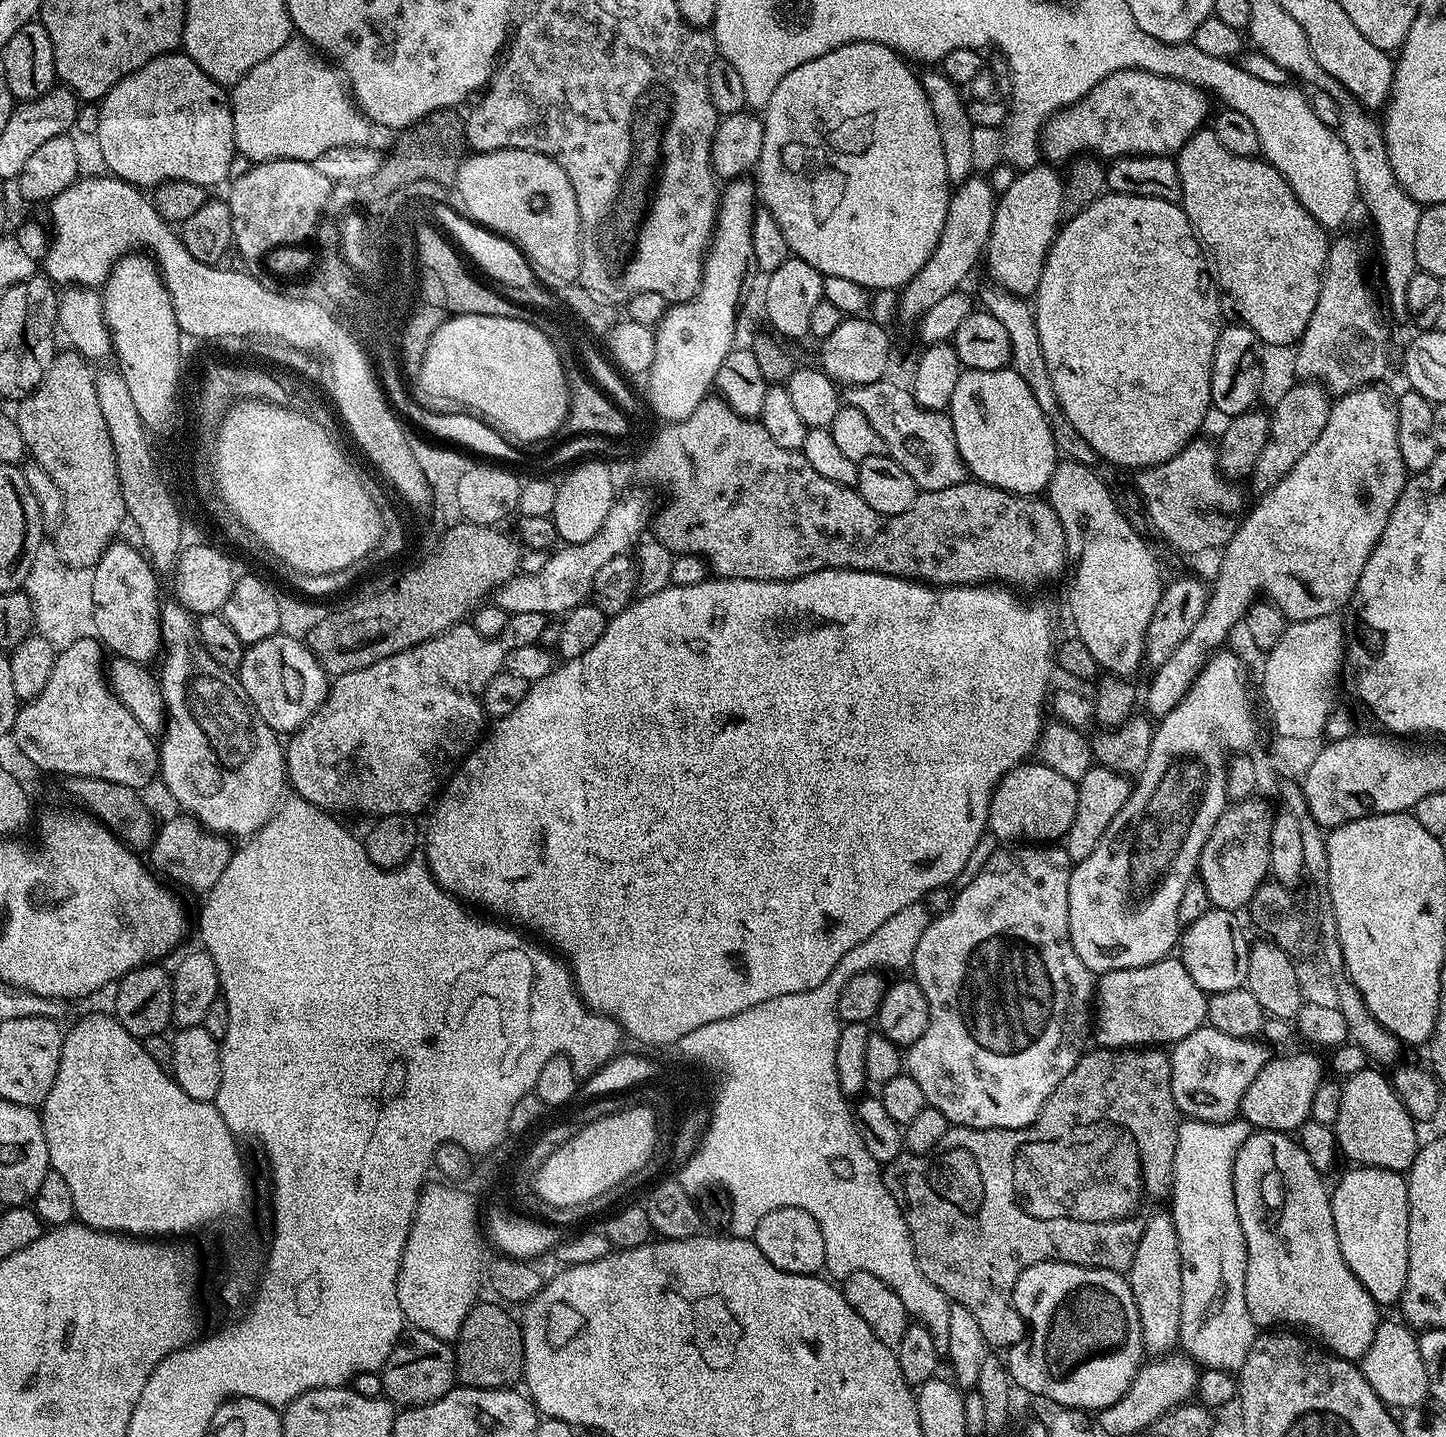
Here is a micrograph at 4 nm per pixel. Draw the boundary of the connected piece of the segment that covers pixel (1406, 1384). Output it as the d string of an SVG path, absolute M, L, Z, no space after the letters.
M1381 1319L1380 1325L1376 1328L1374 1342L1368 1347L1366 1354L1360 1357L1358 1367L1360 1373L1366 1378L1366 1382L1370 1382L1374 1394L1378 1394L1380 1401L1388 1405L1389 1409L1419 1408L1429 1399L1426 1366L1422 1362L1422 1354L1418 1350L1417 1333L1407 1323L1397 1320Z

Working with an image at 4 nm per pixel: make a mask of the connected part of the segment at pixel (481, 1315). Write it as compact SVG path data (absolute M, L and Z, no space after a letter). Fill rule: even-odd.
M479 1301L471 1308L454 1341L457 1381L467 1388L506 1388L517 1385L524 1370L523 1329L499 1303Z

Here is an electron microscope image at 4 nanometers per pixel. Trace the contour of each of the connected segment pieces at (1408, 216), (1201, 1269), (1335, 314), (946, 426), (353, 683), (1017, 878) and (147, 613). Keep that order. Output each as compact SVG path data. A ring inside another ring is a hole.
M1328 82L1324 84L1322 90L1328 94L1340 106L1340 124L1337 132L1340 135L1340 140L1347 148L1347 153L1350 154L1351 161L1354 167L1354 176L1357 195L1359 201L1365 204L1373 222L1376 224L1376 232L1379 238L1380 256L1382 258L1382 282L1386 290L1386 298L1388 306L1393 316L1402 320L1409 315L1408 307L1406 306L1407 287L1410 286L1410 281L1417 269L1417 256L1414 254L1415 239L1418 234L1418 222L1420 221L1420 214L1422 211L1421 205L1416 200L1410 198L1406 194L1404 188L1401 186L1398 178L1394 175L1392 164L1390 164L1389 152L1386 150L1385 138L1383 134L1383 127L1371 117L1373 116L1363 105L1355 105L1353 111L1350 110L1348 104L1345 102L1343 88L1340 84L1335 82Z
M1242 1118L1227 1120L1226 1122L1206 1122L1205 1120L1181 1119L1178 1130L1178 1146L1174 1154L1174 1166L1172 1167L1172 1190L1170 1193L1170 1213L1177 1228L1178 1250L1181 1251L1182 1268L1182 1326L1180 1327L1179 1347L1187 1355L1196 1361L1197 1365L1205 1369L1220 1368L1222 1371L1235 1373L1246 1362L1246 1354L1250 1354L1250 1346L1256 1341L1258 1325L1250 1318L1250 1310L1246 1306L1246 1290L1244 1289L1244 1271L1248 1255L1246 1254L1246 1242L1242 1234L1242 1226L1238 1222L1238 1210L1234 1206L1234 1182L1232 1181L1232 1167L1236 1152L1253 1134L1253 1126Z
M1340 236L1328 245L1324 277L1320 283L1318 302L1310 314L1308 329L1295 345L1296 374L1301 381L1323 384L1332 394L1352 392L1356 388L1375 385L1388 368L1388 332L1380 321L1380 308L1372 297L1368 276L1364 273L1364 252L1352 236Z
M891 378L858 384L847 389L846 404L866 414L870 426L874 426L882 442L886 442L888 455L902 466L902 470L906 470L906 474L910 474L910 478L914 478L920 492L946 490L969 479L970 473L960 457L954 426L947 411L926 411L905 385L903 388L895 384Z
M511 613L508 617L506 630L498 638L489 638L478 634L478 630L472 628L471 623L465 622L457 624L449 632L443 632L441 636L435 636L433 640L428 640L425 644L419 644L413 648L402 650L390 658L382 658L382 662L374 662L374 666L366 666L357 672L342 674L331 681L328 689L328 696L324 703L307 723L291 737L292 745L289 743L286 748L286 759L288 761L288 779L290 788L299 799L310 802L318 806L323 812L341 814L340 812L361 812L364 816L379 818L381 816L415 816L419 817L420 812L424 812L437 803L438 797L445 784L448 783L453 772L463 764L468 757L468 753L480 743L486 732L484 720L486 713L484 710L484 691L488 683L505 671L508 663L508 655L518 646L535 644L539 641L542 630L550 623L549 617L542 614L518 614Z
M1004 846L1001 852L996 852L984 864L984 869L957 894L949 906L948 912L944 912L940 917L929 919L926 930L922 934L922 938L918 942L918 950L914 950L914 958L910 965L911 975L914 977L916 985L922 990L922 994L926 994L926 1002L928 1003L928 1025L922 1034L922 1038L918 1038L918 1042L910 1045L906 1052L906 1072L912 1076L915 1082L918 1082L919 1089L924 1095L924 1102L927 1107L942 1110L942 1114L948 1120L949 1125L959 1126L961 1128L1024 1128L1027 1124L1033 1124L1036 1115L1042 1110L1042 1106L1050 1098L1050 1094L1058 1086L1058 1082L1062 1082L1062 1078L1066 1078L1066 1074L1070 1074L1070 1070L1074 1070L1074 1066L1079 1062L1082 1053L1085 1051L1084 1039L1090 1036L1090 1013L1094 1008L1094 973L1089 970L1082 962L1082 958L1078 958L1078 954L1072 945L1070 938L1070 930L1068 929L1068 891L1070 890L1070 874L1074 867L1074 862L1070 858L1067 847L1060 846Z
M120 543L111 544L90 569L94 578L95 639L113 657L121 656L130 662L151 665L161 655L164 642L160 625L162 599L160 584L156 581L158 573L137 545L136 549L132 544Z

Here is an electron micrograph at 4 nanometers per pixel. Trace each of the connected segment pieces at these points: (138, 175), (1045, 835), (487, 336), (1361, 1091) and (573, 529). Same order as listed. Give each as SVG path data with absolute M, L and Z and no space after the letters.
M187 54L155 56L149 64L115 84L98 107L100 117L94 143L100 147L100 156L108 167L105 169L119 180L135 184L141 190L152 190L174 180L213 186L229 179L232 159L238 156L229 93L215 84Z
M1025 762L1020 766L1016 767L1014 770L1010 771L1000 780L999 786L996 788L994 795L991 800L991 808L988 811L988 830L989 833L992 833L1000 840L1001 843L1004 844L1018 844L1021 842L1029 842L1032 844L1040 844L1043 842L1054 842L1054 840L1058 837L1060 839L1067 835L1067 832L1070 826L1073 825L1074 815L1077 814L1077 783L1068 778L1063 777L1062 774L1059 774L1056 770L1051 770L1049 767L1046 767L1042 762L1035 762L1036 764L1032 764L1033 762Z
M466 314L448 316L445 321L444 325L441 323L437 327L421 362L418 383L426 395L436 400L449 400L452 403L449 405L471 410L521 445L544 440L563 429L564 419L568 417L570 376L550 336L530 322L501 316Z
M1367 1066L1343 1081L1342 1103L1338 1106L1338 1118L1334 1125L1338 1152L1343 1159L1345 1156L1346 1159L1352 1160L1348 1162L1353 1165L1385 1168L1391 1172L1404 1174L1411 1168L1417 1152L1422 1147L1422 1140L1416 1137L1417 1121L1413 1120L1399 1093L1393 1088L1393 1081L1379 1071L1383 1072L1379 1067Z
M596 458L577 463L571 469L573 472L564 481L559 481L551 518L556 527L556 535L564 544L590 542L590 538L594 538L602 530L613 504L616 503L616 484L612 481L611 470L604 464L608 465Z

